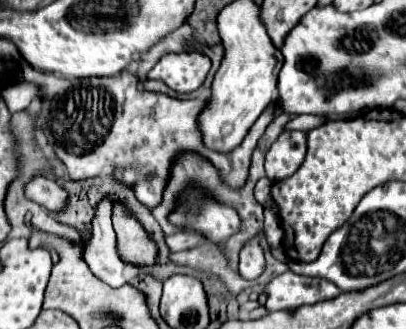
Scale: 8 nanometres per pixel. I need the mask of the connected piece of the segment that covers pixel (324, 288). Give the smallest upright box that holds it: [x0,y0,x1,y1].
[263,270,341,312]

